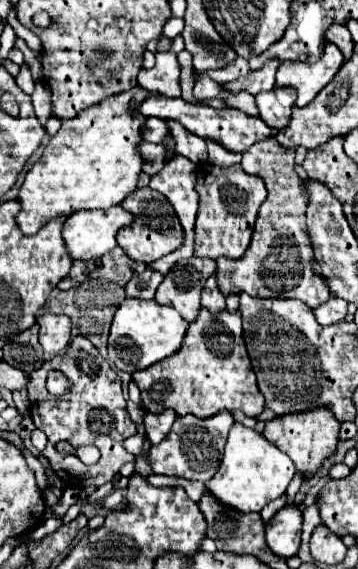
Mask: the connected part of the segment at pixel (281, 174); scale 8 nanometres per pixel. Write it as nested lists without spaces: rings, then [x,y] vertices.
[[[274,138],[262,140],[242,154],[242,168],[246,174],[264,180],[268,196],[258,212],[254,238],[246,254],[238,262],[228,262],[228,258],[216,260],[216,282],[220,292],[224,296],[246,292],[258,298],[296,298],[312,310],[318,308],[330,298],[330,290],[310,268],[312,246],[306,232],[308,194],[304,192],[302,178],[294,170],[294,150],[280,148]]]

